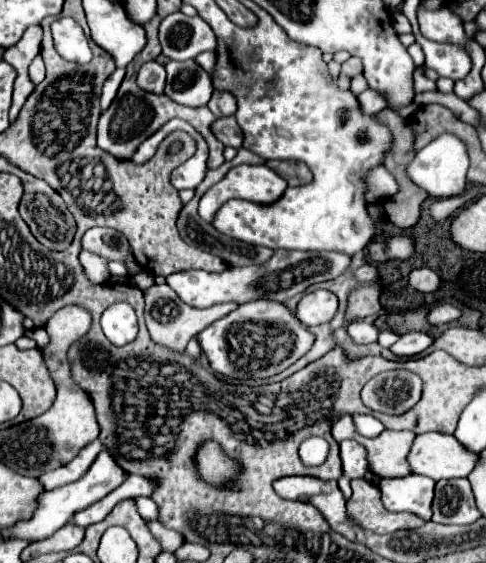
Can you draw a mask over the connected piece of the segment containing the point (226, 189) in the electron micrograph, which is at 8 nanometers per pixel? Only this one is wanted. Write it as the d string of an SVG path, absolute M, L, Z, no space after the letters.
M266 165L232 167L222 181L212 185L200 199L200 217L212 221L226 199L246 199L252 203L274 203L286 189L286 181Z

